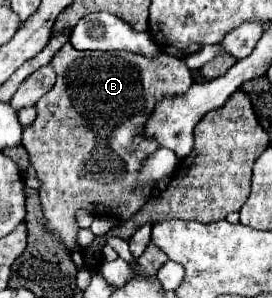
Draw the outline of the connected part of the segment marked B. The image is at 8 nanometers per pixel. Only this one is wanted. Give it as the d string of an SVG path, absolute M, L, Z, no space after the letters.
M65 43L49 65L55 69L57 81L53 89L37 101L37 119L33 121L33 125L23 129L21 143L29 153L37 179L41 181L39 195L45 215L45 227L53 235L57 235L73 253L79 247L79 225L75 219L75 213L79 209L87 209L95 217L125 221L149 199L153 187L133 187L139 165L151 151L157 151L159 147L155 137L145 135L145 125L153 115L157 103L165 97L183 95L193 85L193 77L183 59L167 53L159 53L155 55L155 59L147 59L145 55L131 51L77 51L71 43Z

